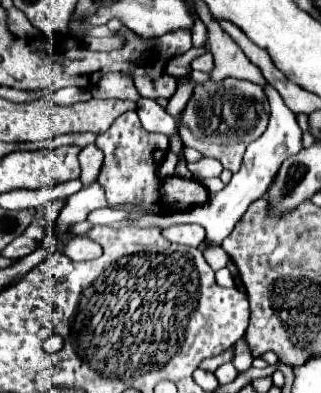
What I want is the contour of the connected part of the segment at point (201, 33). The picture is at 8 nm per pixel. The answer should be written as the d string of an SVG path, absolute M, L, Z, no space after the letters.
M195 19L191 33L193 33L193 47L207 47L207 29L201 19Z

